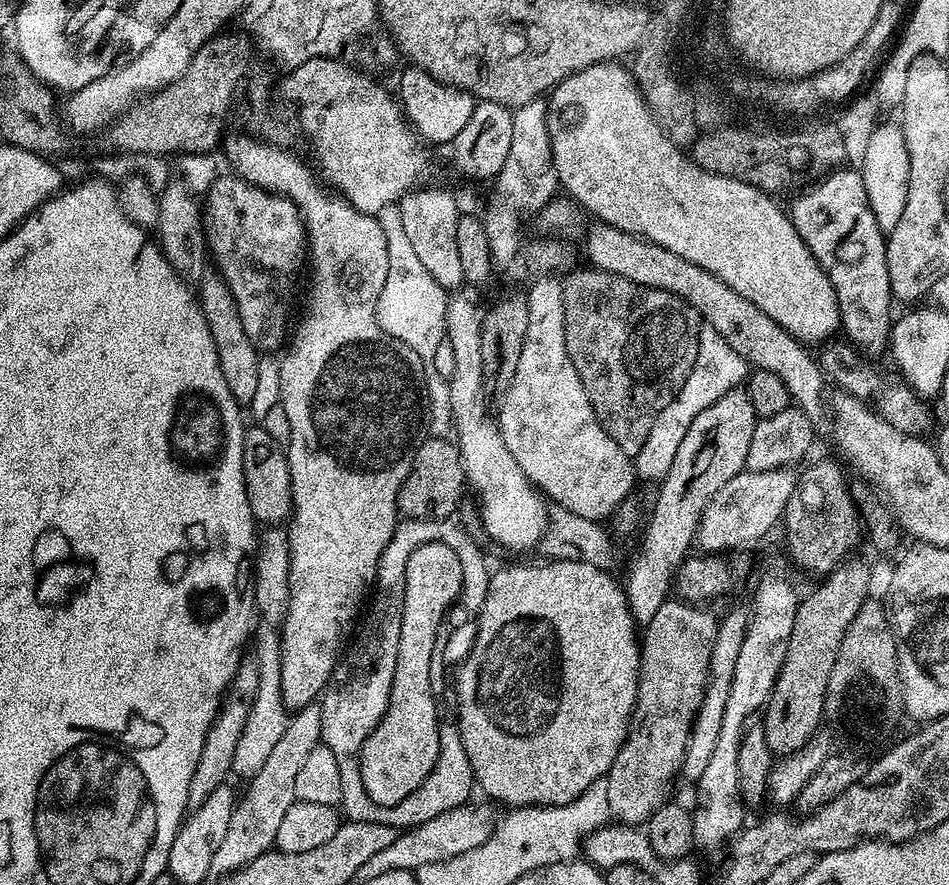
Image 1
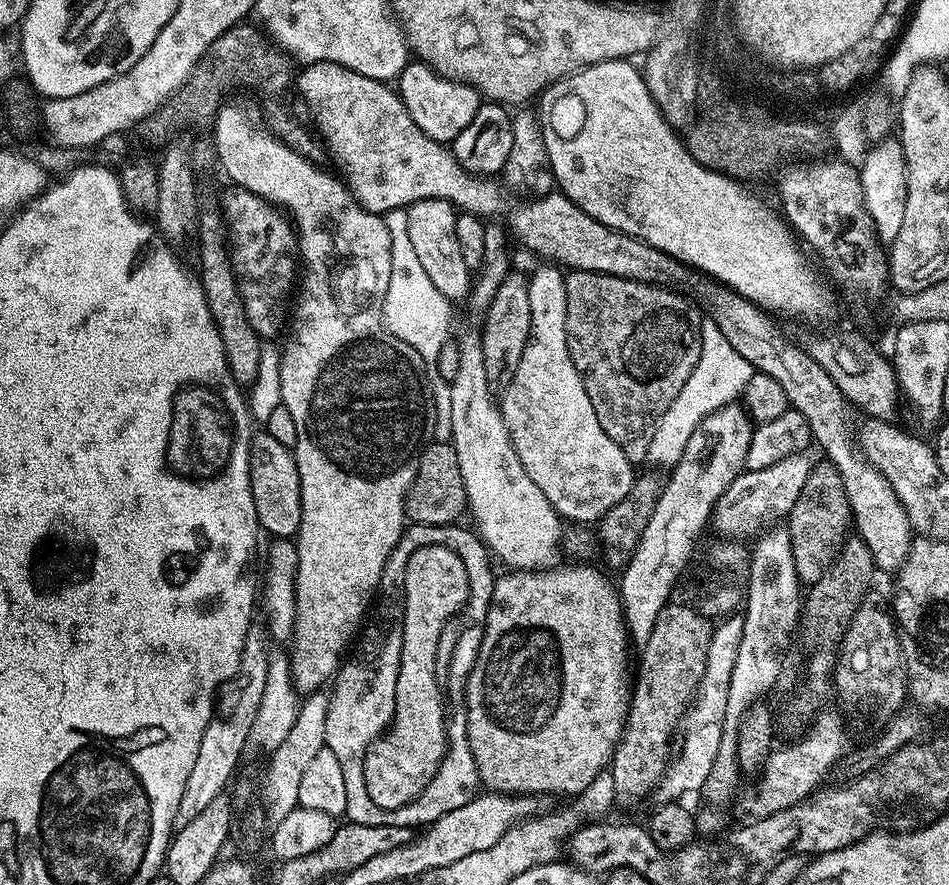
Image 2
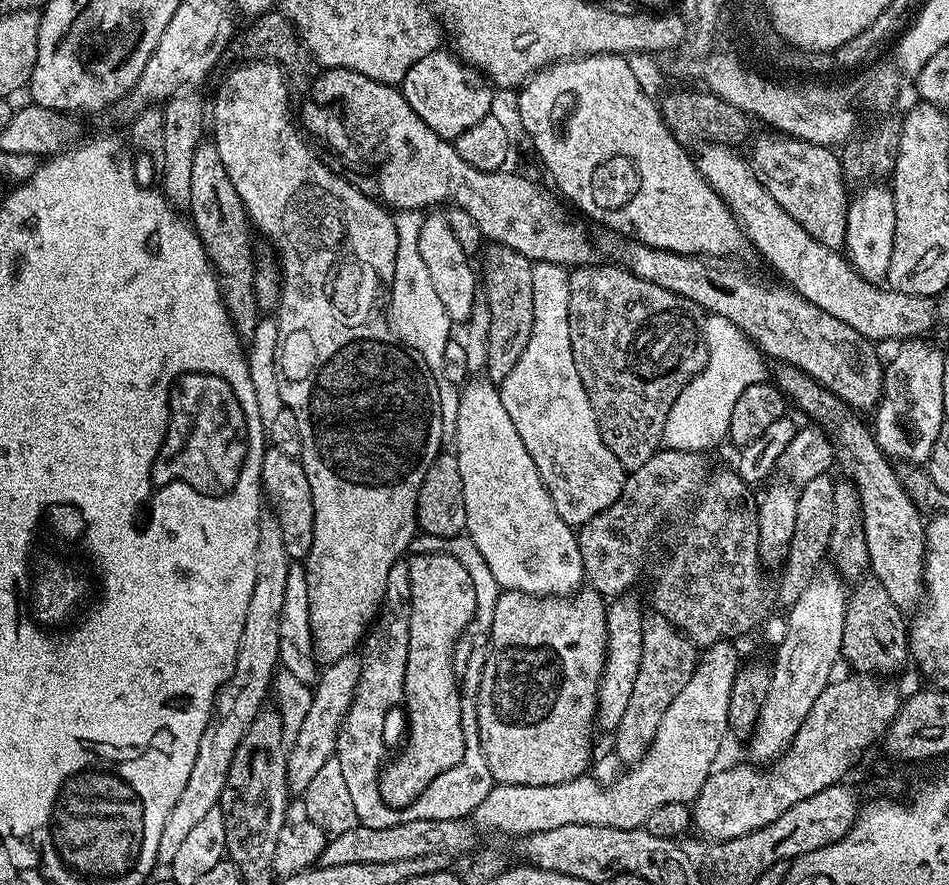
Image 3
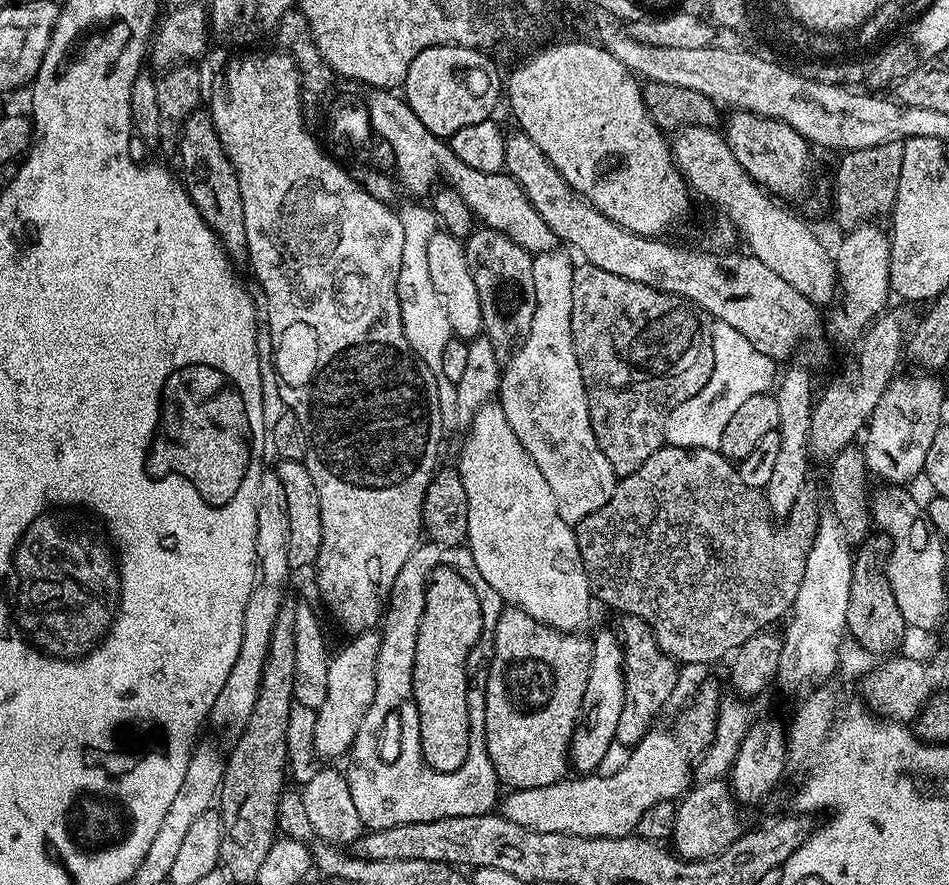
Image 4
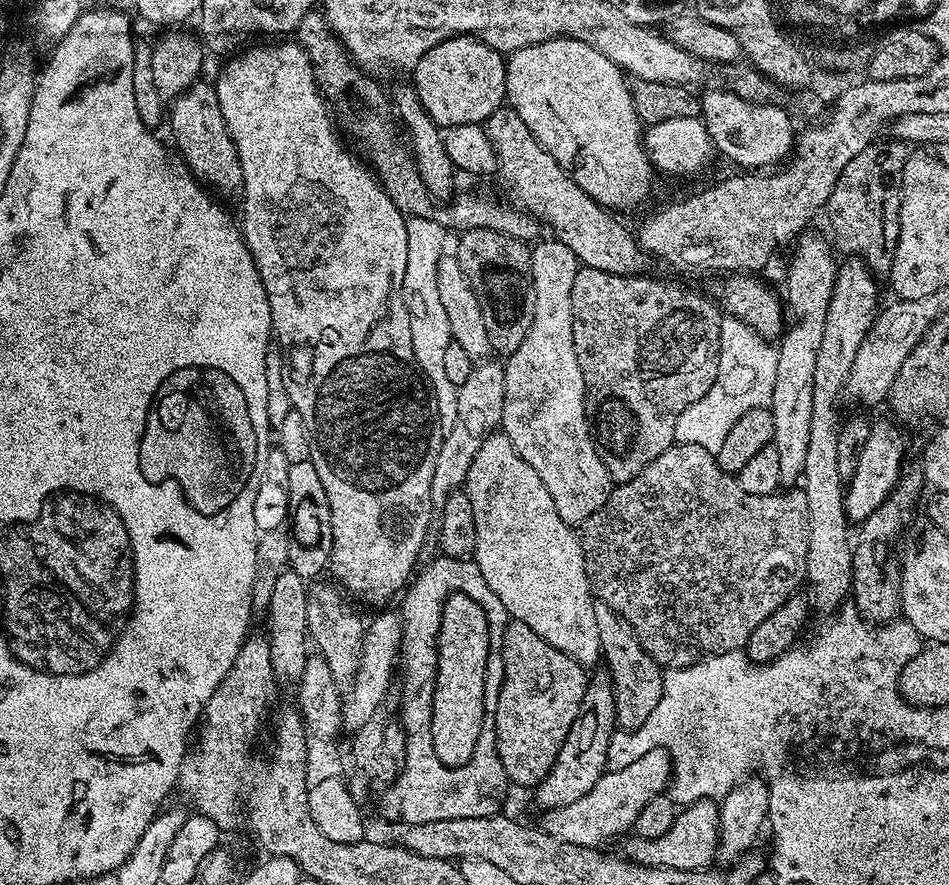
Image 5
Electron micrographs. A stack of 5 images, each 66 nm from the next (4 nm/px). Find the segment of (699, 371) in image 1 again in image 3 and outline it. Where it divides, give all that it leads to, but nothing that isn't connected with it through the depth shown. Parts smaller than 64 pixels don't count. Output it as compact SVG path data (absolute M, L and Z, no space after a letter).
M705 315L704 337L708 347L706 366L684 387L682 394L678 394L674 406L670 406L670 414L666 414L663 443L674 450L703 453L704 448L712 447L720 439L723 441L728 434L734 402L742 398L742 390L766 380L765 354L730 318Z

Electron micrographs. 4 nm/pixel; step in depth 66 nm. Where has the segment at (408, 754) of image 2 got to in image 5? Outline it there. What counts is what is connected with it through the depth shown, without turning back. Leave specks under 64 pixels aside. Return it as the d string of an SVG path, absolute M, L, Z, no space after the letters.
M454 591L444 601L436 635L436 689L432 692L432 745L448 768L470 762L484 728L484 671L488 668L488 617L474 598Z

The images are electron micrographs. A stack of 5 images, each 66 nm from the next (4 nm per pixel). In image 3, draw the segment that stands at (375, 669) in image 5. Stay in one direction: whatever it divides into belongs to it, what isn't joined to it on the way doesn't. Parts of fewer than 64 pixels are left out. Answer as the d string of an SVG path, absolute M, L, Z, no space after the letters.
M355 655L343 656L338 662L327 665L319 673L314 684L310 710L303 719L302 728L297 738L287 749L288 762L286 765L286 780L297 793L304 793L306 786L310 786L310 778L318 774L318 769L336 754L336 735L340 723L344 721L346 710L356 692L356 683L360 677L360 661Z

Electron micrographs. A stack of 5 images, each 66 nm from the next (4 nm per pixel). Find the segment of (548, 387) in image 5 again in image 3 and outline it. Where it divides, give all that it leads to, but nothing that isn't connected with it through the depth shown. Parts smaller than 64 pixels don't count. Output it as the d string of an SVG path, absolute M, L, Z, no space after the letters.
M542 262L533 263L532 273L534 326L530 342L526 342L522 358L518 358L514 370L510 370L510 374L499 381L498 387L502 406L506 406L506 414L510 414L510 422L514 422L514 427L517 428L522 446L530 450L530 458L534 458L534 466L538 466L538 474L554 502L554 510L558 510L558 514L568 524L579 526L594 518L594 514L602 514L602 510L606 510L606 506L610 506L616 501L618 494L622 494L626 469L620 465L618 458L614 458L614 454L610 454L606 442L602 442L590 398L582 386L582 378L578 378L578 366L574 366L574 350L570 350L569 269L563 264Z

